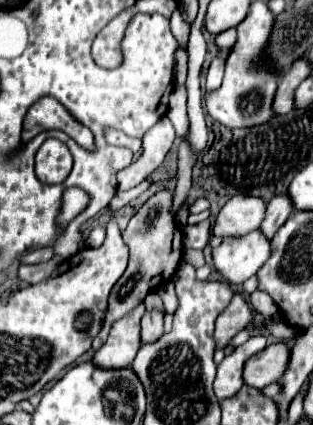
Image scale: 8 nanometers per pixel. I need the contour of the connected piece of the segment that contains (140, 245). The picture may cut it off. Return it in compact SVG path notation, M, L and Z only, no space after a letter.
M172 189L158 191L156 195L152 195L146 201L146 205L142 205L142 209L130 219L126 229L122 232L123 240L130 249L130 259L128 259L128 267L126 267L124 275L112 287L104 325L92 343L94 351L98 351L106 343L108 331L114 321L122 319L128 311L132 311L136 305L140 305L150 291L156 291L160 285L168 283L172 279L172 275L178 271L178 265L180 265L180 259L184 253L184 245L182 245L182 229L176 223L174 213L172 213L172 199L174 199Z

